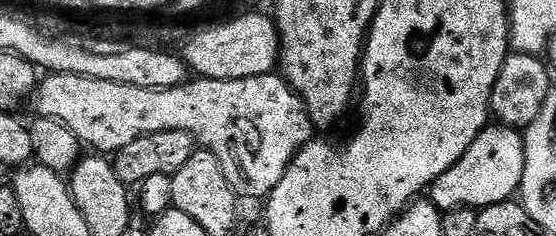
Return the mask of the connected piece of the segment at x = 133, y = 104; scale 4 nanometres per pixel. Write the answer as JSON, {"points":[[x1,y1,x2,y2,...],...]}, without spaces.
{"points":[[51,73,33,92,33,104,44,119,55,119,74,133,80,144,87,143,99,153,120,151,129,141,142,135,162,131,184,131,202,150,208,151,217,161,225,181,240,200,266,200,272,189,281,181,285,169,291,164,296,151,308,142,309,116,303,98,289,86,282,74,258,75,233,81,192,78,176,87,167,89,141,89,133,85,117,85,113,81,97,81,84,75,60,75]]}

